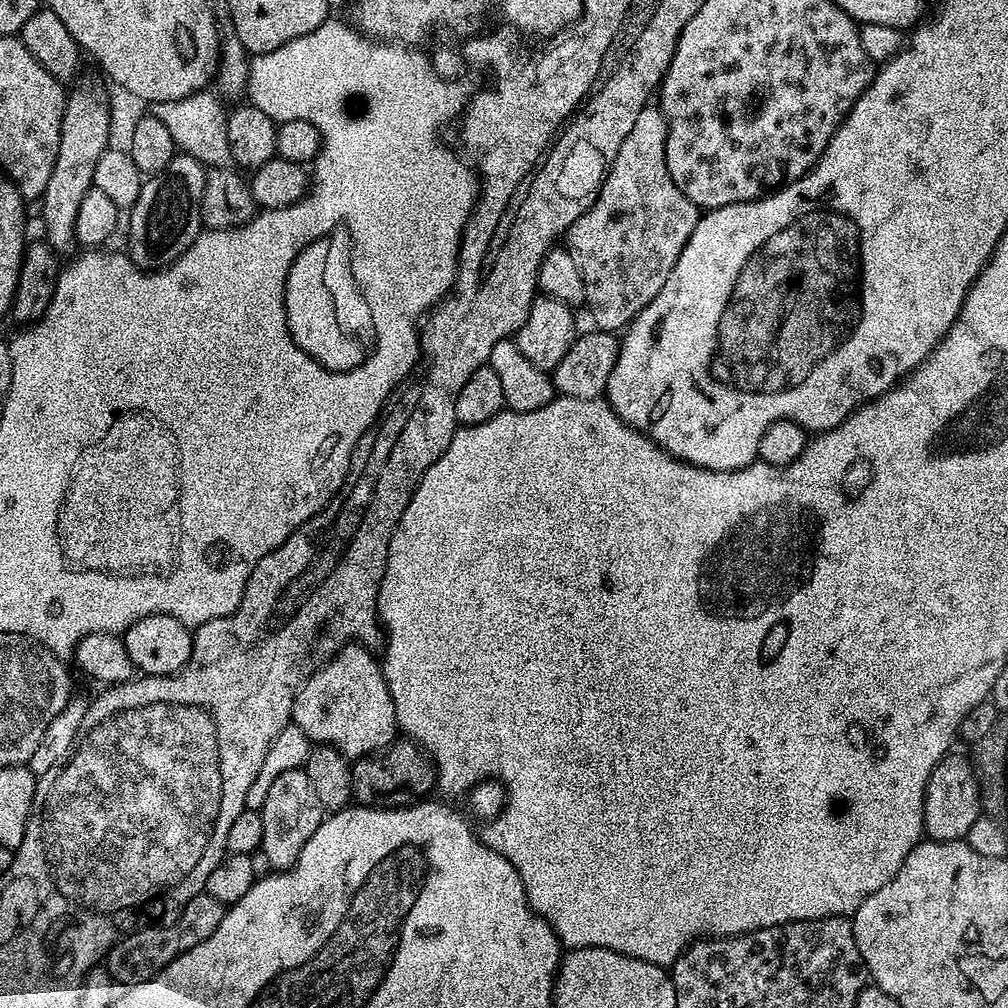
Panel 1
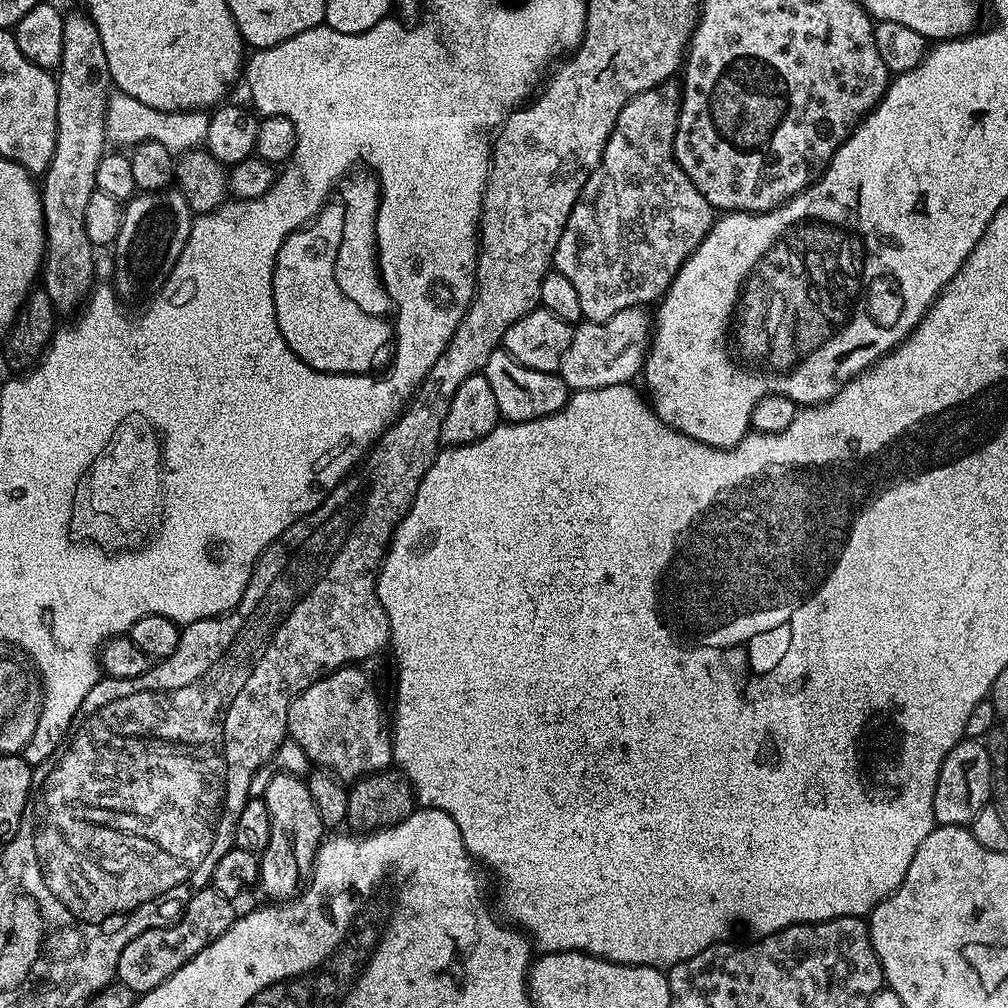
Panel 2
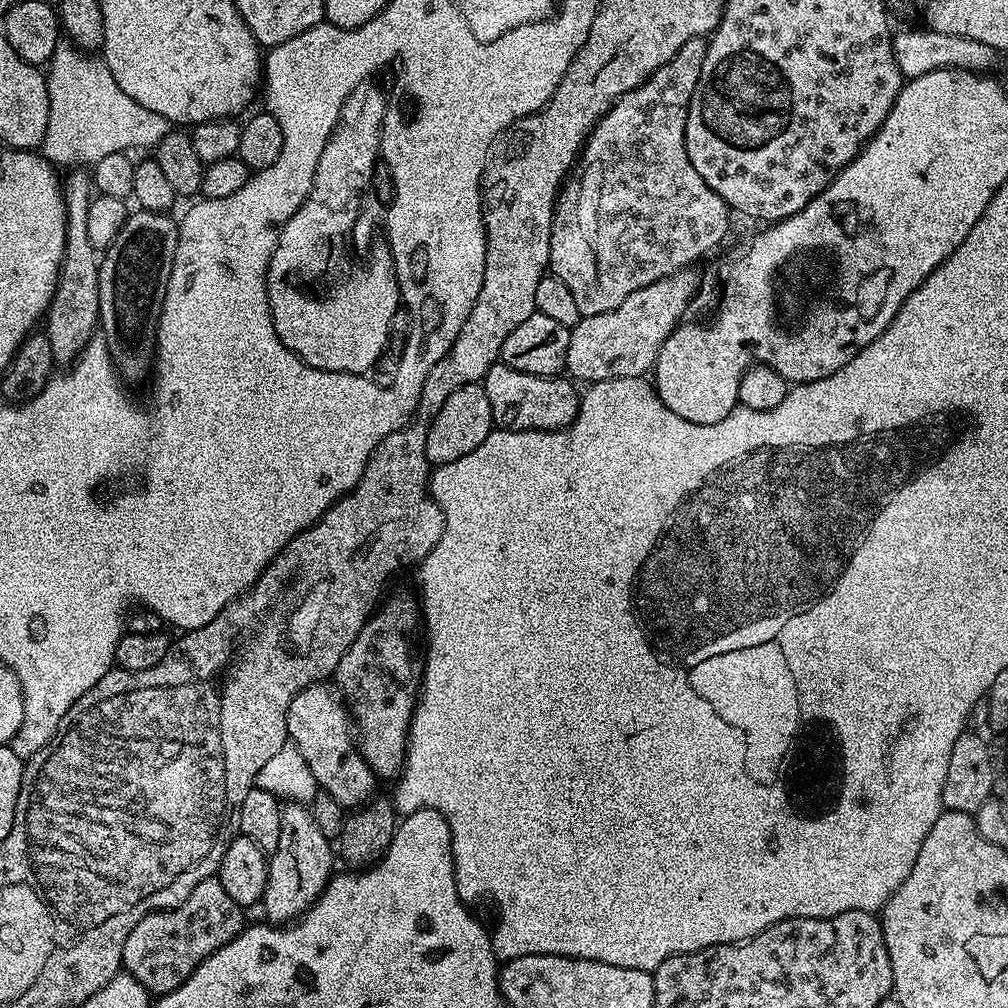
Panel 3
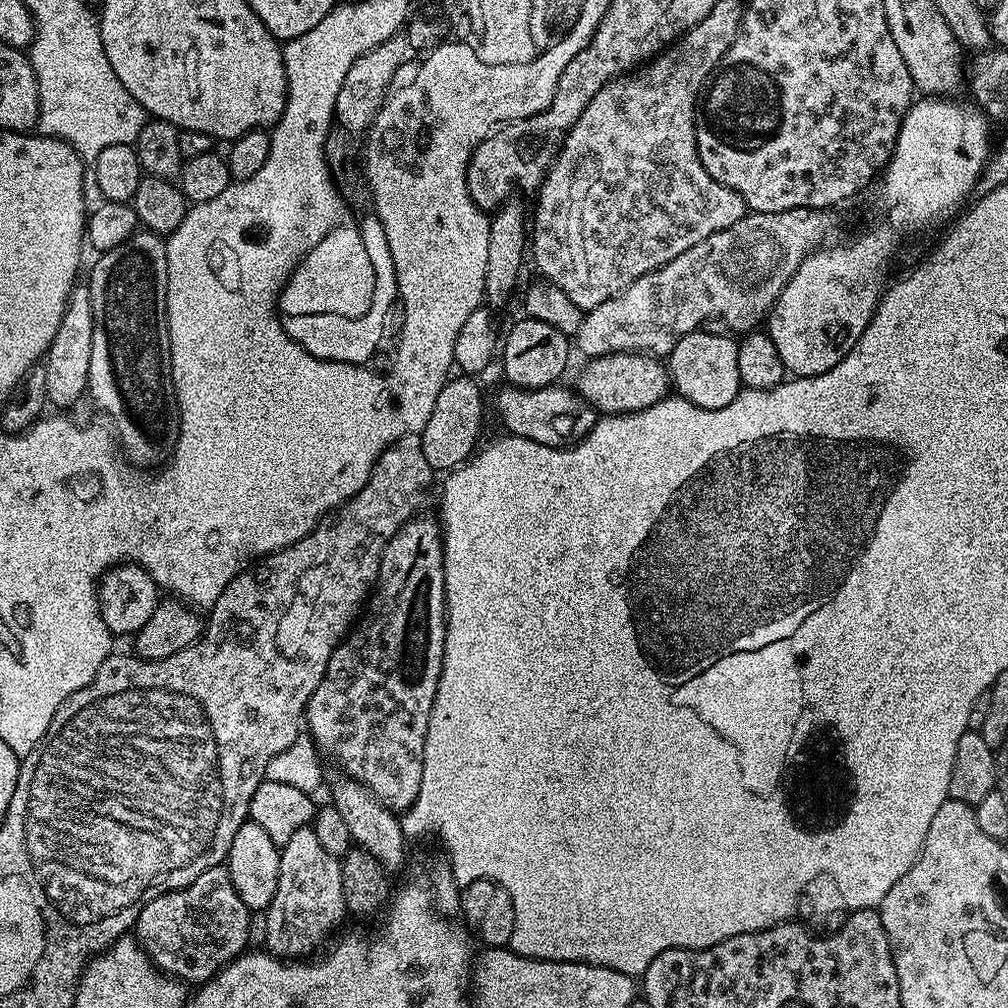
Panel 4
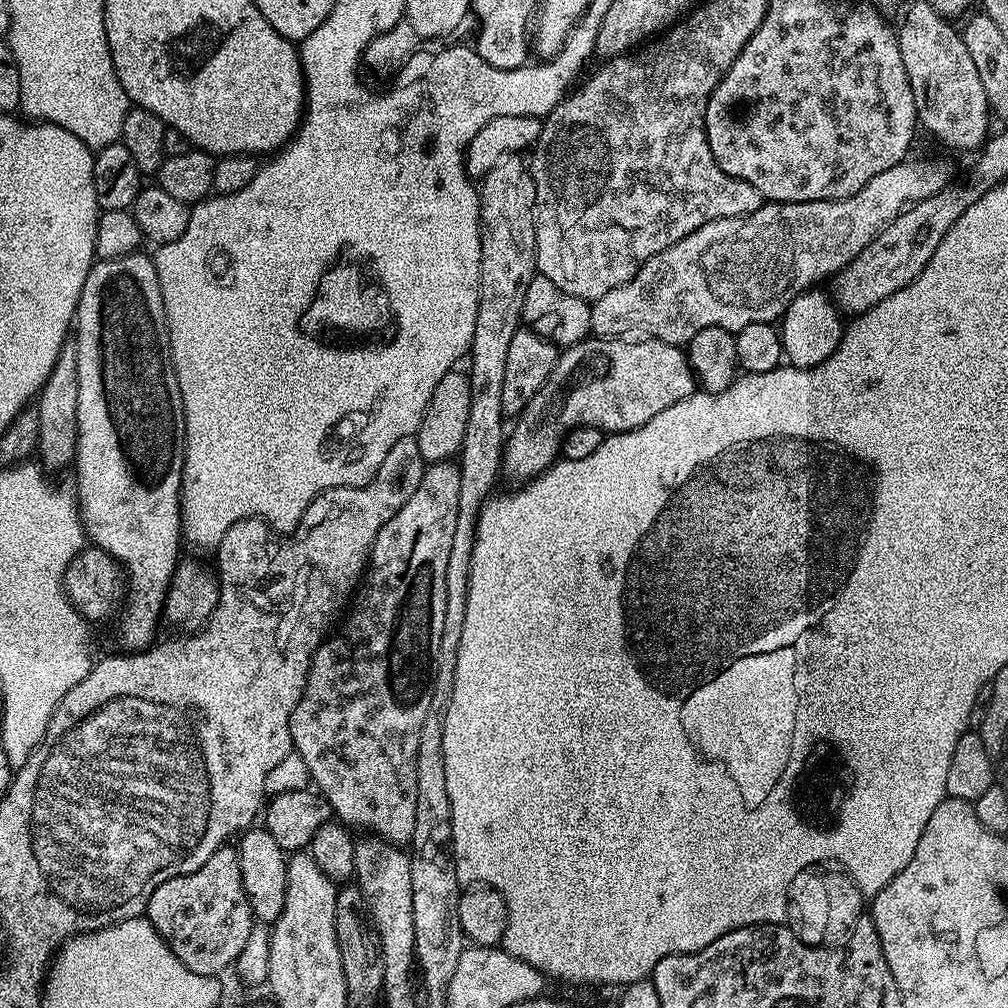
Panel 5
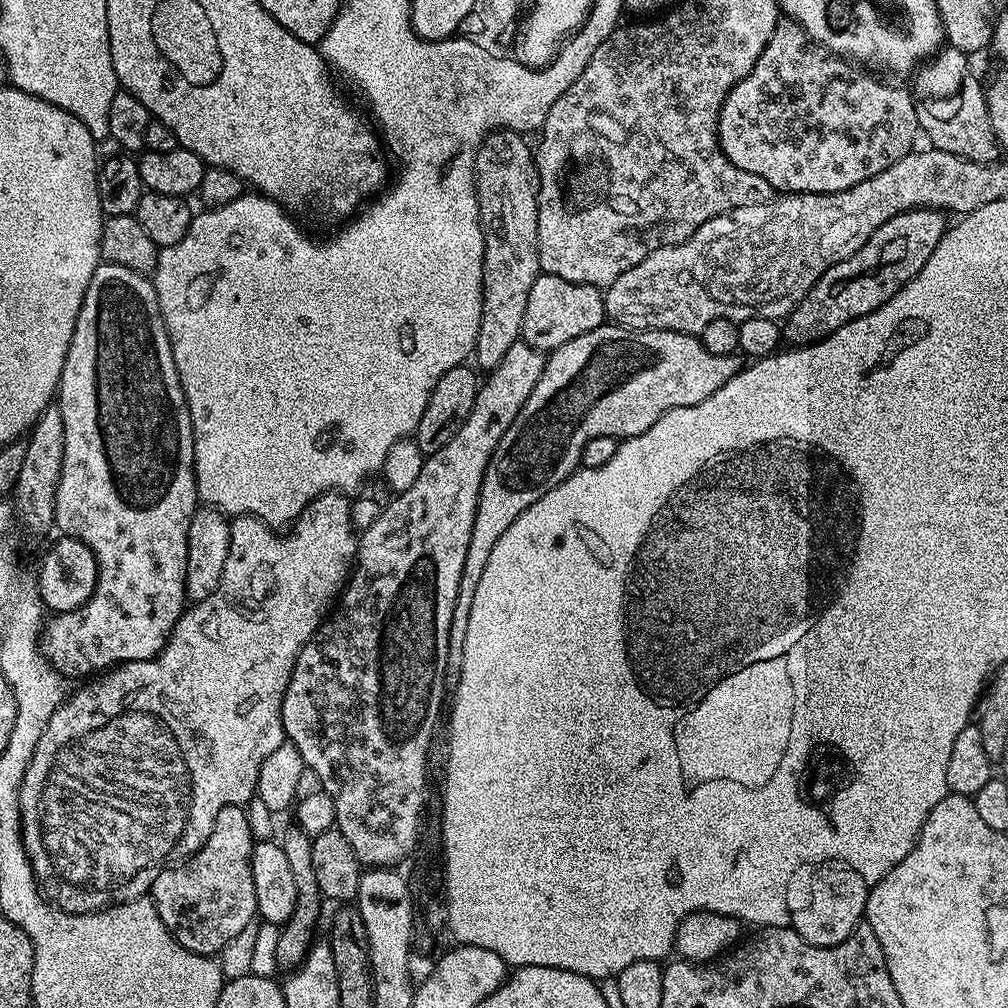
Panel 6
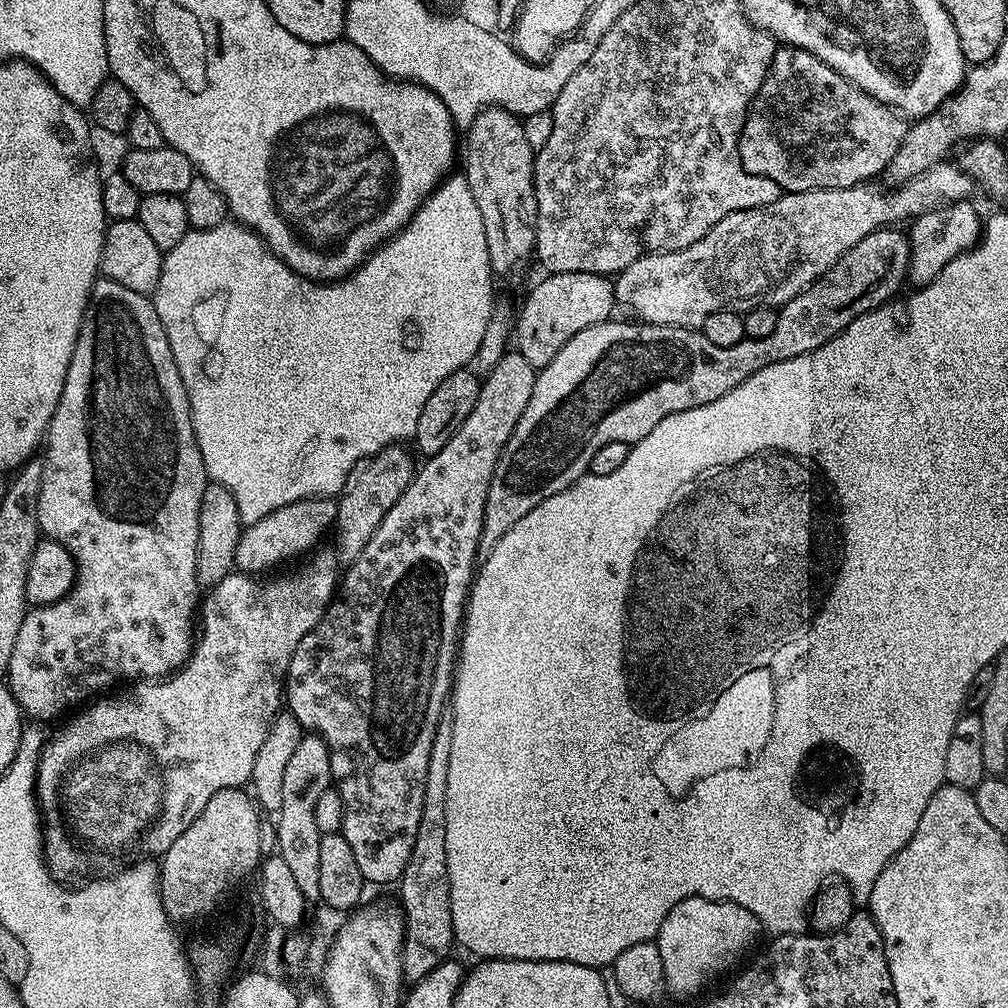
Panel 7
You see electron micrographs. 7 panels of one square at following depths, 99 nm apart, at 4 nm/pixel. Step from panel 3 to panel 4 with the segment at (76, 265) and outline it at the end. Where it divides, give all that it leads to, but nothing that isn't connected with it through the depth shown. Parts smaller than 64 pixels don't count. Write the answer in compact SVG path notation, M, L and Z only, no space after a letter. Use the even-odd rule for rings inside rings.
M80 282L72 289L68 305L62 314L62 322L58 322L58 334L54 334L54 342L50 342L42 361L46 370L46 398L53 409L68 410L71 404L85 399L93 334L94 312L90 302L90 290L87 283Z

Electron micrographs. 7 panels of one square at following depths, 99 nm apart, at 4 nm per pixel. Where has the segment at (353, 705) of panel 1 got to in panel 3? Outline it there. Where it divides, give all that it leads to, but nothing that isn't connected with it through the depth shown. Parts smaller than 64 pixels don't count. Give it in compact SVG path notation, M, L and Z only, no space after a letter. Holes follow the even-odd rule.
M327 683L312 684L309 688L303 688L293 698L286 714L286 726L288 727L288 739L290 743L306 758L316 779L319 791L328 792L334 802L338 802L345 810L355 810L362 804L373 799L378 783L378 777L371 766L364 760L364 755L359 750L357 741L354 739L354 728L350 723L350 712L342 699L341 693L335 687L327 688Z

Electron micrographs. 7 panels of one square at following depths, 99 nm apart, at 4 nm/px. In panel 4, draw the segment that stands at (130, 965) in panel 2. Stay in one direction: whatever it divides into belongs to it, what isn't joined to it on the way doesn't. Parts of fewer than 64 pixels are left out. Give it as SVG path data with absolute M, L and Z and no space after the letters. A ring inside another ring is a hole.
M213 864L210 870L198 872L185 888L163 892L158 898L144 905L134 925L134 936L144 953L164 975L188 986L199 986L214 979L230 961L249 947L248 919L248 907L242 902L242 898L238 898L238 890L234 890L234 882L230 882L227 867L224 864Z

